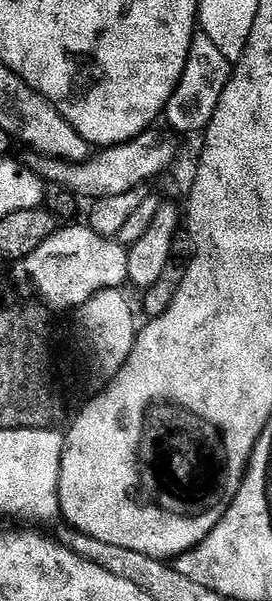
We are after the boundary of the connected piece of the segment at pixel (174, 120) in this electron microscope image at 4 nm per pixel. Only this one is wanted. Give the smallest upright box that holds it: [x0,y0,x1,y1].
[163,32,233,135]

